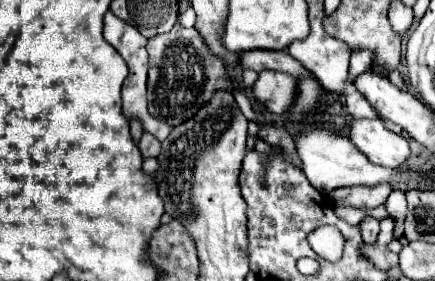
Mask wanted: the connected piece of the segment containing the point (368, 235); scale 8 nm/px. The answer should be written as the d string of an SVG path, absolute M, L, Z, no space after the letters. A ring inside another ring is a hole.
M364 218L362 224L360 224L360 228L362 228L362 240L364 240L366 244L376 242L376 236L378 236L378 220L374 220L374 218Z

